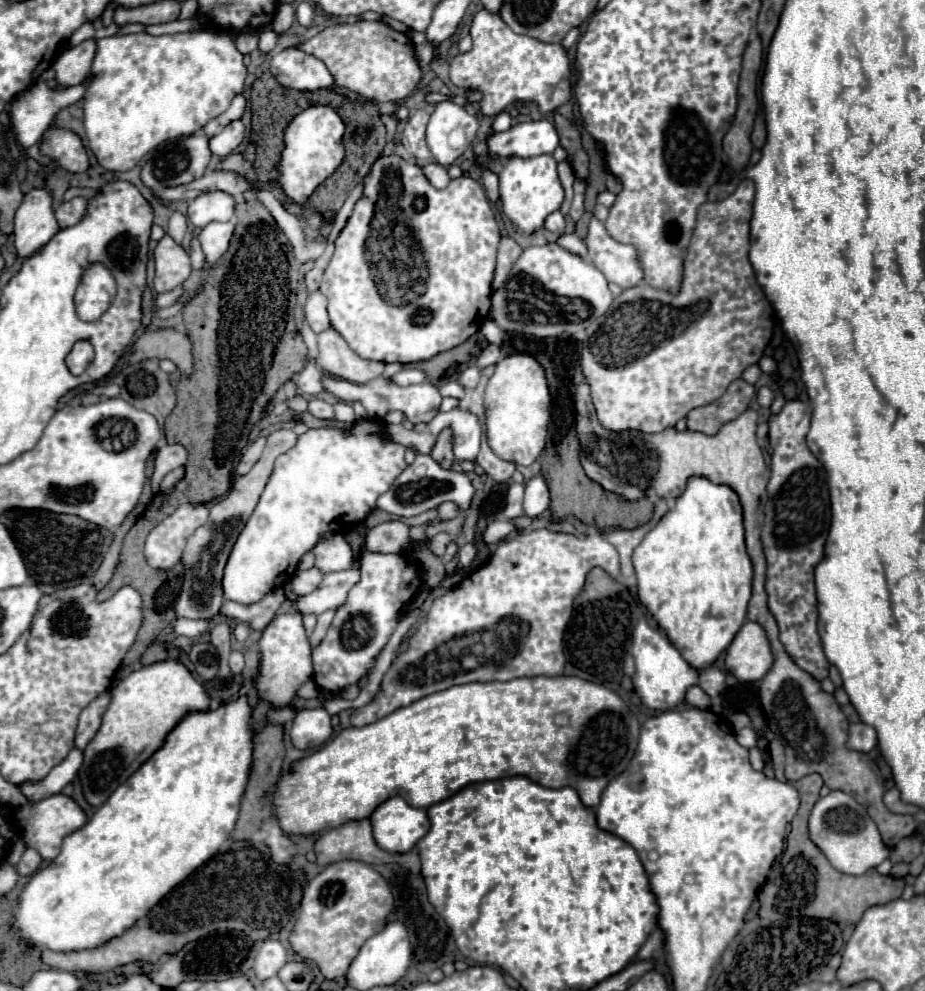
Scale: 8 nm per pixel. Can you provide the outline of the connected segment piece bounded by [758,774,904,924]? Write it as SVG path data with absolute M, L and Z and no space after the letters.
M808 774L796 782L788 782L800 792L802 806L792 820L792 830L786 838L786 850L780 858L782 874L776 878L774 886L764 886L758 894L760 900L760 916L766 920L782 920L786 916L810 916L810 918L830 918L836 922L856 924L862 914L876 904L886 904L892 898L898 898L904 888L902 878L894 876L882 876L874 868L868 870L864 876L850 876L834 870L830 866L828 858L814 846L808 834L808 816L816 800L820 798L822 788L822 776L820 774Z

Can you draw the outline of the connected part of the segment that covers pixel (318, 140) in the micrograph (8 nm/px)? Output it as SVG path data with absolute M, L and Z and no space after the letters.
M310 106L288 124L284 130L284 150L276 164L278 176L274 180L282 188L288 204L306 206L310 194L340 168L344 160L344 130L344 120L330 106Z

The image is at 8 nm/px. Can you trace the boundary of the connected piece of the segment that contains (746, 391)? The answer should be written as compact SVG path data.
M742 378L732 382L726 394L718 402L696 408L688 414L688 430L714 434L724 422L740 416L748 408L748 402L752 400L752 396L754 396L752 384L744 382Z

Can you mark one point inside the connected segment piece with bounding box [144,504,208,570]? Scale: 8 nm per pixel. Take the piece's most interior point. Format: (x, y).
(165, 543)

